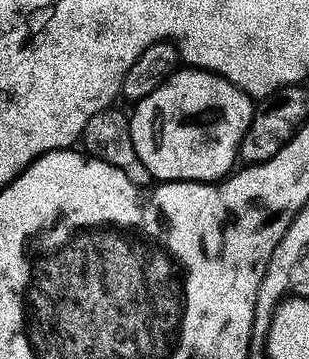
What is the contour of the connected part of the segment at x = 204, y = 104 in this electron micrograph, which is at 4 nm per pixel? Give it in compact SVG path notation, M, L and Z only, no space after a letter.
M178 70L133 109L129 122L136 154L158 182L221 182L235 171L234 163L239 163L239 148L255 107L249 96L222 76Z

